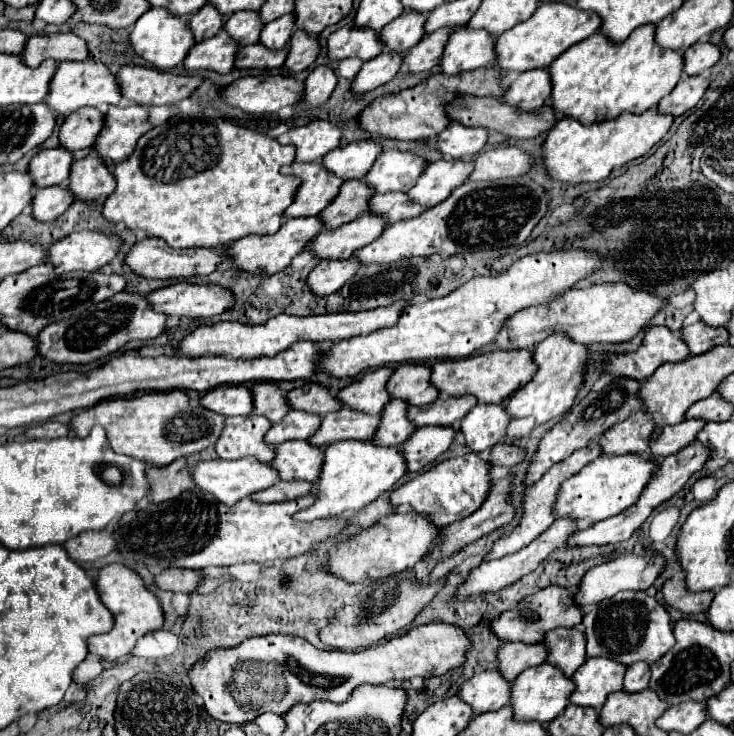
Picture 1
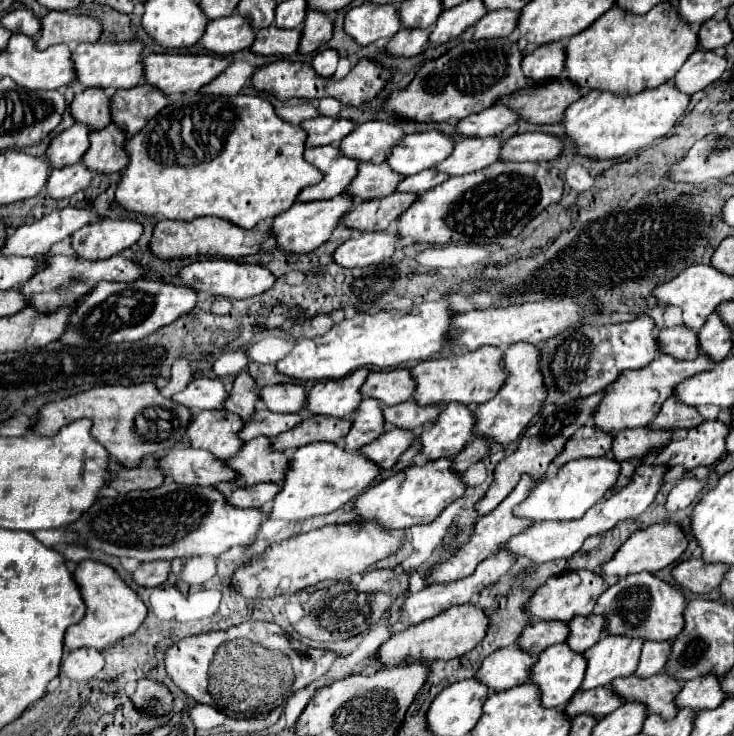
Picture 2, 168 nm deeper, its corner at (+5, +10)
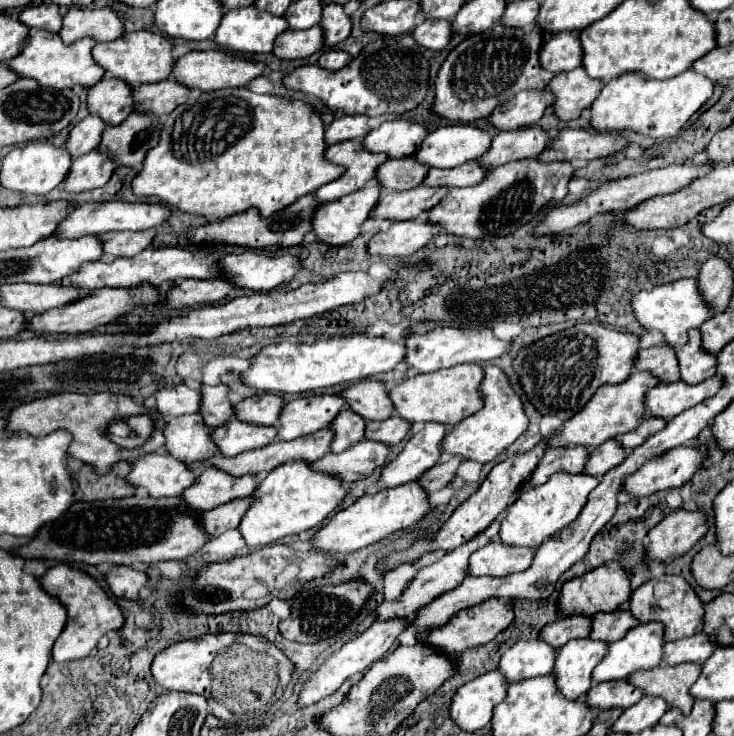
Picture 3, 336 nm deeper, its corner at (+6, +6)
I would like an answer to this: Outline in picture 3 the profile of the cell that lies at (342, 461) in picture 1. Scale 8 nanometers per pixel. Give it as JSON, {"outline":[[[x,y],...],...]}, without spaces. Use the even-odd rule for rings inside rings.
{"outline":[[[295,460],[277,466],[253,492],[253,504],[239,524],[239,532],[249,546],[265,546],[283,536],[299,534],[319,526],[345,500],[349,488],[337,474],[323,474],[311,468],[307,460]]]}

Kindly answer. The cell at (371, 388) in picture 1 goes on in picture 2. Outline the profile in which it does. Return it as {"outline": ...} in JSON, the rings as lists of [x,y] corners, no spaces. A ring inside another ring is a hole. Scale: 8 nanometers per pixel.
{"outline":[[[356,370],[348,378],[324,380],[312,386],[306,394],[304,410],[312,416],[348,418],[360,404],[360,386],[364,384],[368,370]]]}

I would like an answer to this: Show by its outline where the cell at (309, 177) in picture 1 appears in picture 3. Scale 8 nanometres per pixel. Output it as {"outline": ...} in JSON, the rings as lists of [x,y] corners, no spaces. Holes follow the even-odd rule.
{"outline":[[[345,140],[329,146],[325,150],[325,158],[333,164],[345,166],[345,174],[333,180],[331,184],[325,184],[319,190],[315,190],[315,196],[319,202],[339,200],[363,188],[369,180],[373,180],[377,166],[387,160],[385,154],[371,154],[361,146],[361,142],[355,142],[355,140]]]}

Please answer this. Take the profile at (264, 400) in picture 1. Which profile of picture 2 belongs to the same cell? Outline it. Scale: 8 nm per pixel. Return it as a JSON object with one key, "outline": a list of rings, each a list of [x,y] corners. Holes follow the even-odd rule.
{"outline":[[[240,372],[232,384],[228,402],[224,402],[222,410],[228,410],[232,414],[238,414],[242,420],[248,420],[256,408],[258,394],[254,392],[254,380],[250,374]]]}

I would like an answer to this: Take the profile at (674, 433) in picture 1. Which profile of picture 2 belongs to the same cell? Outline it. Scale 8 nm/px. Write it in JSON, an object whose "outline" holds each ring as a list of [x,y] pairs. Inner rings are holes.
{"outline":[[[634,428],[634,430],[620,430],[614,434],[612,448],[610,448],[610,458],[616,458],[616,462],[628,460],[628,458],[638,458],[652,448],[668,444],[672,438],[670,430],[646,430],[646,428]]]}

